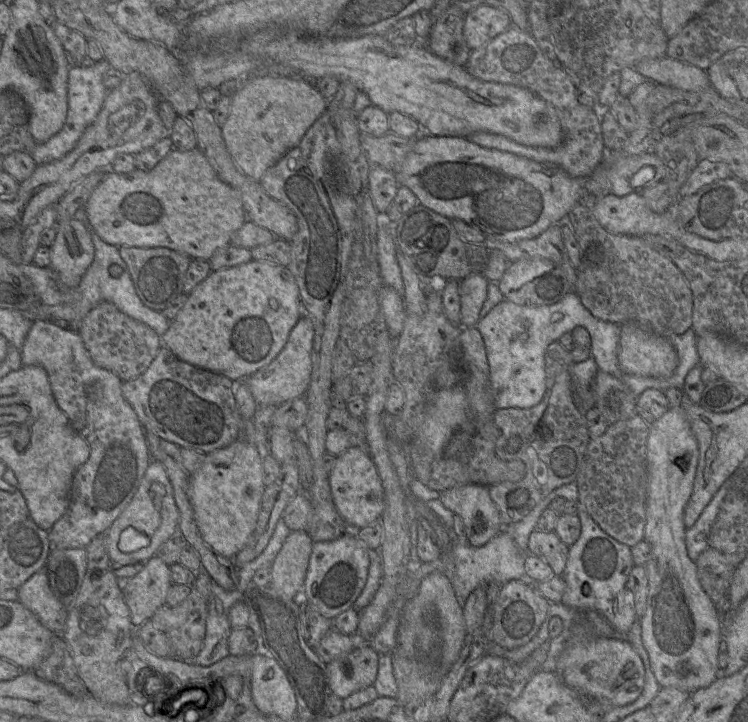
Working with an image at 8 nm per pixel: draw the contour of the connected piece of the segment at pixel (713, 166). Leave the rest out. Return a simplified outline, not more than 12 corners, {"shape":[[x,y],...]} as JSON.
{"shape":[[701,159],[680,187],[692,195],[731,176],[726,163]]}

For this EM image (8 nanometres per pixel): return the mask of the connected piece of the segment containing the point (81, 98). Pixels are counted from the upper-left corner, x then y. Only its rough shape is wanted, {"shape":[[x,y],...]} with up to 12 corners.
{"shape":[[71,65],[62,129],[37,143],[37,165],[72,151],[100,113],[108,90],[90,65]]}

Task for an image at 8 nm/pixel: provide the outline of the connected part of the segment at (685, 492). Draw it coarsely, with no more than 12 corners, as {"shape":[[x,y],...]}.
{"shape":[[650,424],[642,642],[660,687],[721,676],[722,617],[685,544],[698,444]]}

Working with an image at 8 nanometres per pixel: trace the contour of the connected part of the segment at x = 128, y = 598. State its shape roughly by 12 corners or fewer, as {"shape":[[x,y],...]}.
{"shape":[[157,555],[122,582],[134,627],[166,605],[170,565]]}

